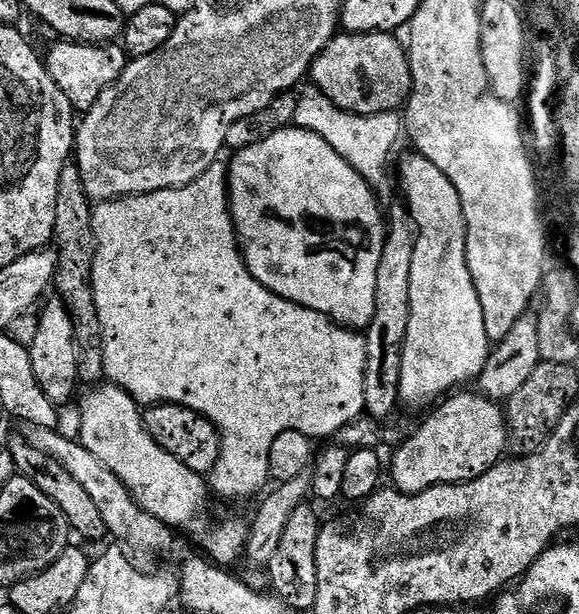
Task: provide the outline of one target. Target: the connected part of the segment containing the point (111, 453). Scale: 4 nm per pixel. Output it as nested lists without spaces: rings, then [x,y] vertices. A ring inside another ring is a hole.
[[[98,385],[93,389],[95,391],[88,392],[82,399],[80,442],[84,449],[110,469],[130,490],[131,497],[152,517],[179,532],[195,535],[215,564],[225,569],[233,568],[233,563],[246,553],[247,524],[238,519],[226,519],[213,527],[206,512],[212,500],[207,480],[192,473],[188,465],[180,465],[172,453],[160,449],[160,445],[152,441],[142,420],[140,404],[127,391],[113,385]]]

